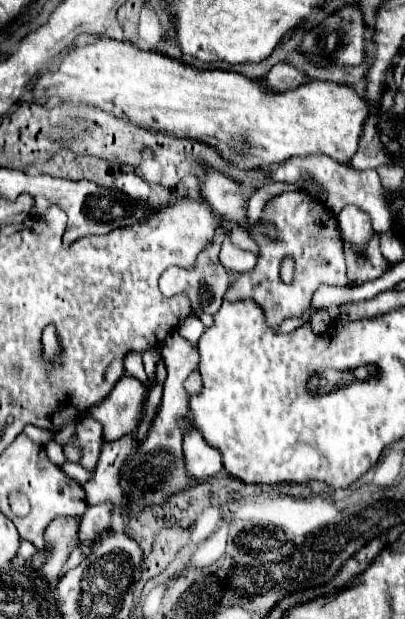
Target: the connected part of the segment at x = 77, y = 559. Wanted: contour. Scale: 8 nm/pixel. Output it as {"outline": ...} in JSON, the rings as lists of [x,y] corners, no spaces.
{"outline":[[[75,548],[73,552],[70,554],[65,566],[63,566],[61,575],[65,575],[68,570],[71,570],[77,567],[84,559],[83,552],[80,548]]]}

